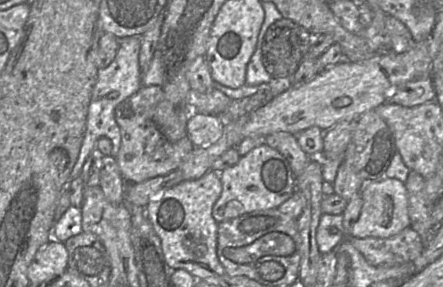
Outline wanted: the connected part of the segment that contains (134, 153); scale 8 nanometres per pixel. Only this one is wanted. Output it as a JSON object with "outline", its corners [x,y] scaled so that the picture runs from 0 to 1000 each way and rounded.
{"outline":[[[321,300],[260,383],[260,411],[273,456],[273,509],[262,554],[287,638],[325,634],[406,589],[440,516],[424,474],[395,498],[379,491],[345,425],[345,380],[368,341],[370,317],[363,300]]]}

